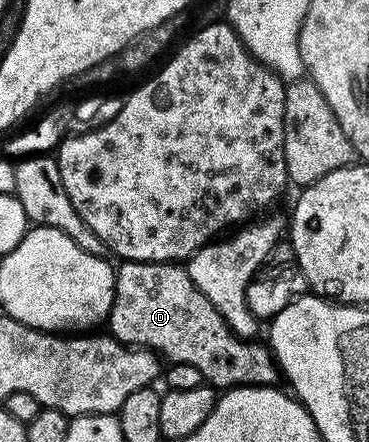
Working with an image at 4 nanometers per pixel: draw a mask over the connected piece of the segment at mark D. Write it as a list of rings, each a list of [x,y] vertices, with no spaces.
[[[122,261],[115,268],[113,306],[105,324],[122,344],[148,349],[172,364],[189,362],[216,390],[270,388],[281,380],[270,347],[258,344],[258,339],[238,336],[179,262]]]

